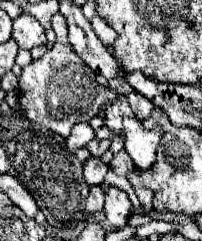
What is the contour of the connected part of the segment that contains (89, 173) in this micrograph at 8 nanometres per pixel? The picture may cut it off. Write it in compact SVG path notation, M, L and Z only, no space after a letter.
M90 157L84 163L84 179L88 185L102 185L106 173L108 173L108 167L100 161L100 157Z

